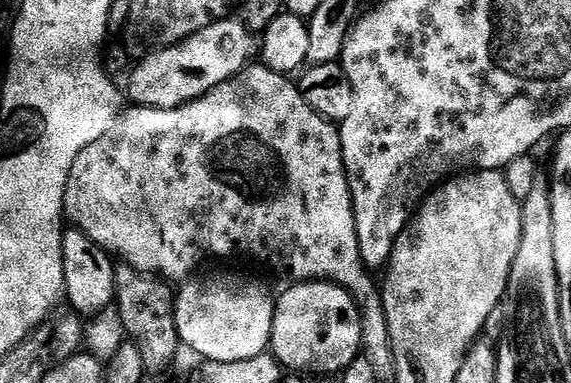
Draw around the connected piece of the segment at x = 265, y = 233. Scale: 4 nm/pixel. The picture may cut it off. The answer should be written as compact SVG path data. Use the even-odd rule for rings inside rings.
M248 65L223 84L217 84L203 96L177 108L128 106L109 129L109 133L93 141L93 145L81 149L77 161L73 161L73 169L69 173L65 189L63 213L66 222L74 230L85 233L108 255L142 275L158 277L164 281L190 280L194 276L191 274L202 265L203 259L209 258L210 255L215 259L231 259L234 255L240 255L243 259L256 259L259 263L268 263L269 266L276 267L281 274L288 275L291 281L335 283L345 288L359 307L359 314L363 317L363 347L366 350L379 351L382 347L384 350L389 344L389 325L385 317L383 293L377 279L375 283L374 277L371 276L374 274L364 267L357 241L355 210L343 164L339 127L324 115L318 115L305 101L305 97L301 97L298 86L288 76L273 69L262 65Z

